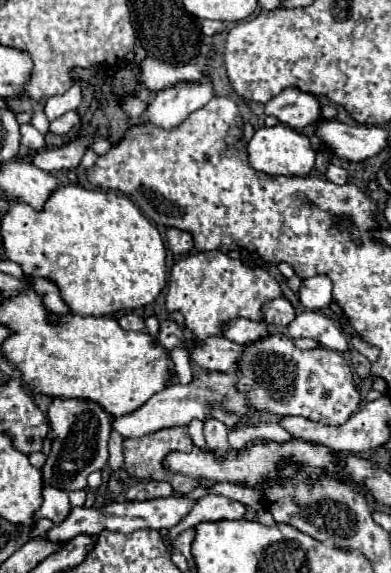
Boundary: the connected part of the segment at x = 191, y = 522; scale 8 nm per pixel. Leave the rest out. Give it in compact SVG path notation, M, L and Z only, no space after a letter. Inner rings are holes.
M207 494L195 502L191 514L187 514L175 528L169 530L171 538L175 538L181 530L195 528L201 522L221 522L221 520L241 520L245 514L245 506L229 500L219 494Z

